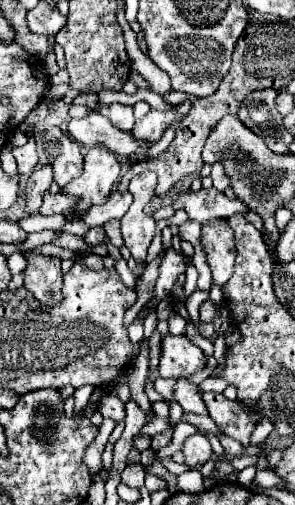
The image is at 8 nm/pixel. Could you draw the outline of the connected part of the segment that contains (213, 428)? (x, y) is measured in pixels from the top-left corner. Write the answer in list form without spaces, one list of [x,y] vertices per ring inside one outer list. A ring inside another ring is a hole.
[[[183,414],[183,416],[181,416],[181,422],[193,424],[195,428],[205,430],[205,432],[211,432],[211,434],[219,434],[217,424],[215,424],[209,416],[199,416],[199,414]]]

